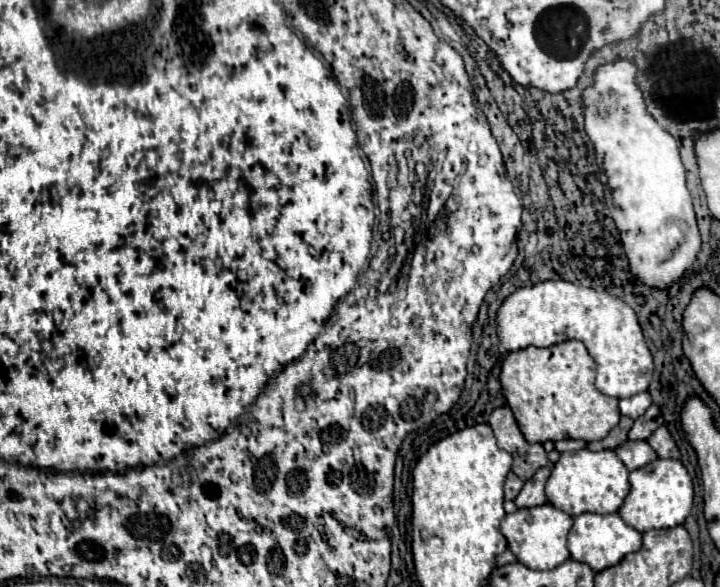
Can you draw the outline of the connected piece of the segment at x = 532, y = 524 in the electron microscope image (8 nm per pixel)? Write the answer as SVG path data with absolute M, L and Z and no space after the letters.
M542 504L536 508L522 508L506 514L500 522L500 532L508 540L508 548L518 562L532 570L552 570L570 558L566 548L566 536L572 528L572 516L554 508L552 504Z

